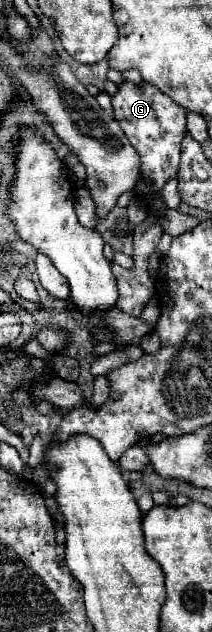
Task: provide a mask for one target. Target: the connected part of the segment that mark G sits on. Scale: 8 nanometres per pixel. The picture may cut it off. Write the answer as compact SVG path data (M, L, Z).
M123 82L119 92L113 96L115 118L127 134L131 146L141 156L141 176L155 182L155 186L163 186L169 178L173 178L179 170L179 154L181 140L185 136L185 110L173 104L167 96L163 96L157 88L137 86L133 82Z

